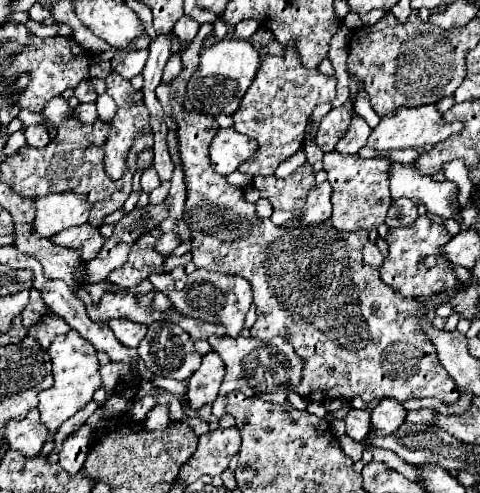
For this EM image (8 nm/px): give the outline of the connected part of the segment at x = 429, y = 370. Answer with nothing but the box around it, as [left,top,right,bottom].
[171,99,459,405]

